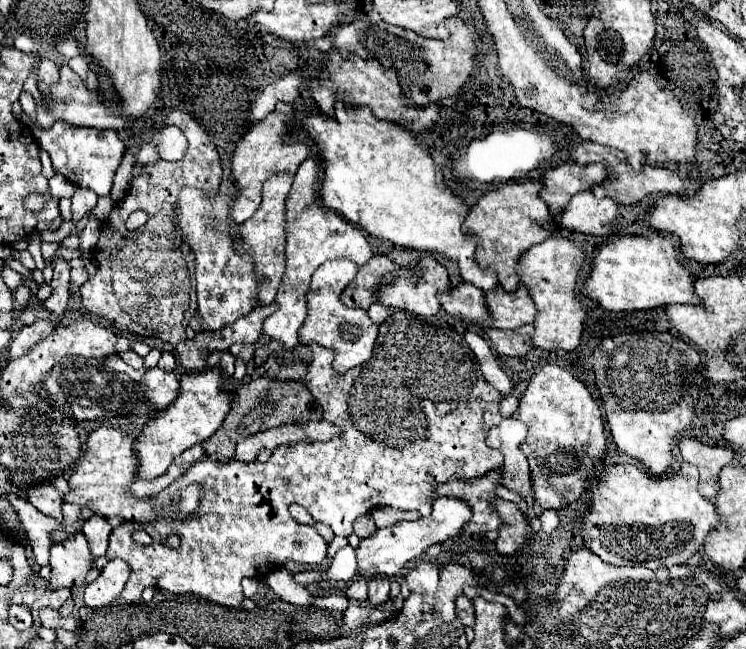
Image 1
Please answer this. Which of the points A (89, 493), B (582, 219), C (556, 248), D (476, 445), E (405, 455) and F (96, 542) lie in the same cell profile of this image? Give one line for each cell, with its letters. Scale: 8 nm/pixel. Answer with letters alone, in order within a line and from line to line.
A
B
C
D E
F

